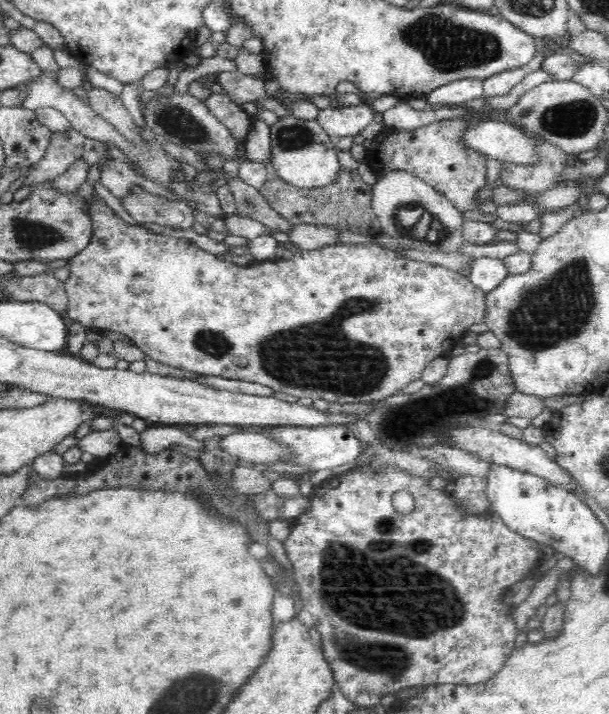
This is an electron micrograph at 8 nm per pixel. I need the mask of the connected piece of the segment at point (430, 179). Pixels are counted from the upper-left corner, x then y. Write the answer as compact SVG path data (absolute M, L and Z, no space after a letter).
M440 120L415 128L402 130L384 126L370 141L366 164L380 178L390 171L404 171L427 182L443 194L457 210L478 210L483 202L476 200L480 188L486 186L487 155L470 148L464 141L465 132L475 126L476 120Z

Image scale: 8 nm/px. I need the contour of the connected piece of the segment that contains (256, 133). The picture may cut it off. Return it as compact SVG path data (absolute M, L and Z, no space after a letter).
M253 116L253 128L249 132L248 141L244 143L245 157L252 163L272 163L273 145L270 144L270 126L259 116Z

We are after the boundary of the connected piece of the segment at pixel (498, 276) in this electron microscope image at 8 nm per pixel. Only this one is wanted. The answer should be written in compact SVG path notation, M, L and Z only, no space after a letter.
M481 258L473 262L470 283L479 291L494 291L506 278L510 276L502 259Z

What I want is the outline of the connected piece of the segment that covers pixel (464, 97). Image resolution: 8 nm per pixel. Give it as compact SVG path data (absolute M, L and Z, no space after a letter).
M462 78L439 86L427 94L427 102L432 104L456 104L483 96L483 80L479 78Z

